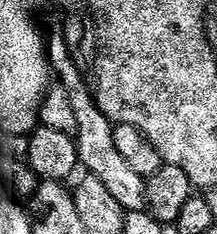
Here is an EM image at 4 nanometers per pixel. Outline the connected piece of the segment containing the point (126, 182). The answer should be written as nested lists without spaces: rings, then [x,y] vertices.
[[[57,40],[50,46],[50,62],[54,67],[54,74],[58,77],[59,85],[66,88],[66,92],[70,96],[70,104],[74,108],[74,114],[78,120],[78,145],[80,147],[80,161],[83,169],[91,177],[102,180],[102,184],[106,184],[106,188],[110,188],[110,192],[124,205],[125,208],[136,208],[141,205],[142,191],[145,189],[146,182],[138,176],[138,172],[134,172],[134,168],[130,168],[130,164],[122,158],[122,152],[118,152],[118,148],[114,142],[114,123],[111,122],[106,115],[100,110],[99,103],[96,102],[93,91],[88,91],[85,75],[81,74],[75,66],[74,60],[68,53],[67,44],[63,40]]]

